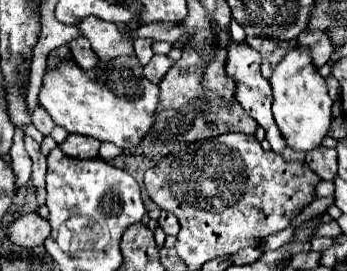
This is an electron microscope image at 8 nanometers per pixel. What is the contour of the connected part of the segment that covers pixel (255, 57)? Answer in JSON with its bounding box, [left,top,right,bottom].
[216,32,304,162]

